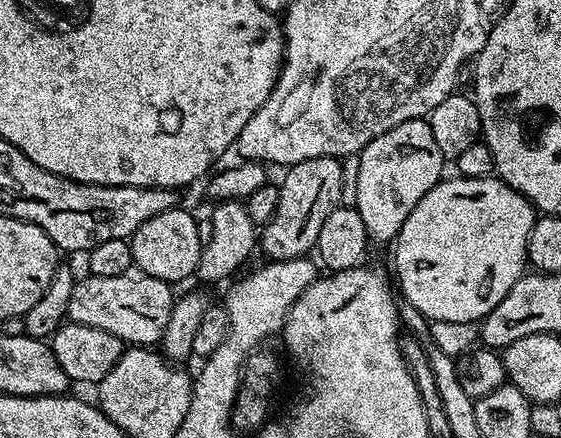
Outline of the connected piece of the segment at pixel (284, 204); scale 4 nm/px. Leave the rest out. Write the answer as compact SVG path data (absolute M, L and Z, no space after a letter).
M324 156L288 165L286 172L289 173L279 180L279 206L275 206L275 214L259 232L260 251L265 251L270 261L300 260L316 249L319 230L327 214L342 203L345 172L341 164L336 156Z

